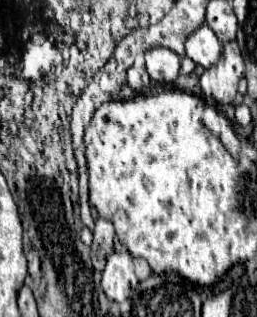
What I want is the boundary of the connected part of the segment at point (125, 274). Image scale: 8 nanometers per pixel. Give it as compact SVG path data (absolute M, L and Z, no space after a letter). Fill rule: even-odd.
M112 253L102 271L102 289L112 301L126 301L132 293L134 263L128 253Z

